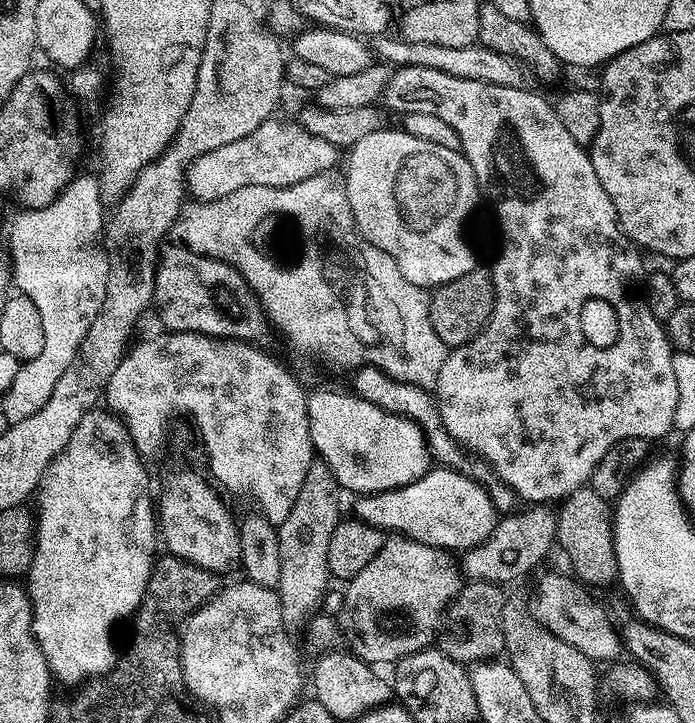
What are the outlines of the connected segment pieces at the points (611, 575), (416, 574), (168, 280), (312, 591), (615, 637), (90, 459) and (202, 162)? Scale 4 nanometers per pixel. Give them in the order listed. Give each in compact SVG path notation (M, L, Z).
M592 487L579 488L564 497L556 513L556 544L568 555L571 571L587 585L608 584L617 579L612 508L609 501L594 494Z
M389 535L382 550L378 550L378 554L370 558L370 564L362 566L362 570L358 570L358 574L347 581L343 589L344 601L338 615L343 643L353 656L365 660L367 664L395 665L397 660L429 647L437 639L444 623L444 613L452 605L452 599L459 594L461 587L460 565L449 549L435 548L412 540L409 536Z
M168 242L159 249L152 299L163 327L170 332L201 332L217 340L243 340L257 346L274 332L260 299L234 266L195 253L184 243Z
M314 458L303 476L294 506L282 523L277 525L279 582L276 593L282 606L283 624L290 632L303 629L321 605L327 591L329 585L327 582L330 581L328 571L330 537L334 527L342 519L340 496L342 497L340 487L333 472L326 466L324 460Z
M548 572L537 582L536 589L532 592L532 600L530 599L532 615L544 627L545 632L562 638L562 642L574 646L576 650L582 650L586 658L594 662L615 661L615 656L621 655L622 645L620 633L610 619L609 609L603 608L587 592L589 589L579 579L568 576L563 576L560 572Z
M89 410L78 422L76 429L70 434L66 446L50 462L44 476L40 479L40 486L34 493L34 547L32 561L26 573L26 587L28 597L32 603L32 633L46 658L46 666L52 664L56 668L56 676L63 679L75 679L88 676L88 672L101 671L108 668L112 661L112 644L108 641L108 632L112 628L112 620L116 616L132 615L143 600L143 594L148 579L152 576L152 566L158 559L158 526L154 517L154 492L148 489L148 472L144 469L145 461L136 451L136 444L130 438L128 428L123 419L111 411L95 412Z
M273 118L262 122L254 134L246 134L246 138L238 138L238 142L218 146L218 150L210 150L198 157L188 167L186 188L193 201L221 200L223 196L234 194L234 190L242 190L246 186L285 188L306 182L306 178L333 171L339 160L341 163L341 149L326 142L326 138L310 134L299 123L287 124L284 120Z

